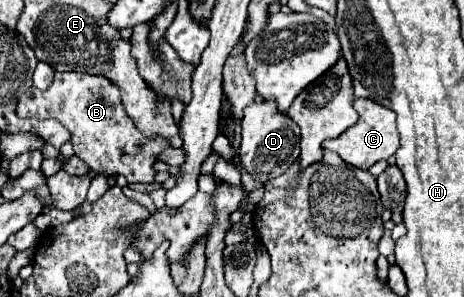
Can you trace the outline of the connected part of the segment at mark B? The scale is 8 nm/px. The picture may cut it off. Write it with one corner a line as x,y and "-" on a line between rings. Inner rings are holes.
55,72
53,84
47,90
29,88
17,102
17,116
21,118
57,118
69,132
75,156
79,156
91,170
111,176
123,174
129,184
143,182
155,184
157,156
169,148
161,136
149,140
137,132
133,120
129,120
125,106
121,104
121,92
105,76
91,76
79,72

